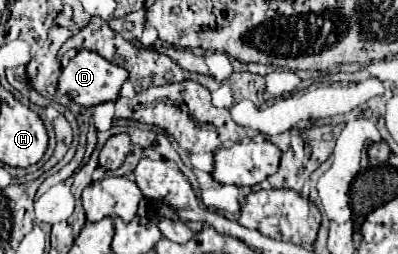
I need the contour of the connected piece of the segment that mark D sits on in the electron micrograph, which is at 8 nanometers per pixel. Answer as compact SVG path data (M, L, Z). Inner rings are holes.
M81 49L61 71L59 77L59 91L63 95L69 95L75 103L79 103L81 107L93 107L99 103L107 103L107 101L115 101L119 97L119 89L127 79L127 71L119 65L109 63L107 59L103 59L101 55Z

